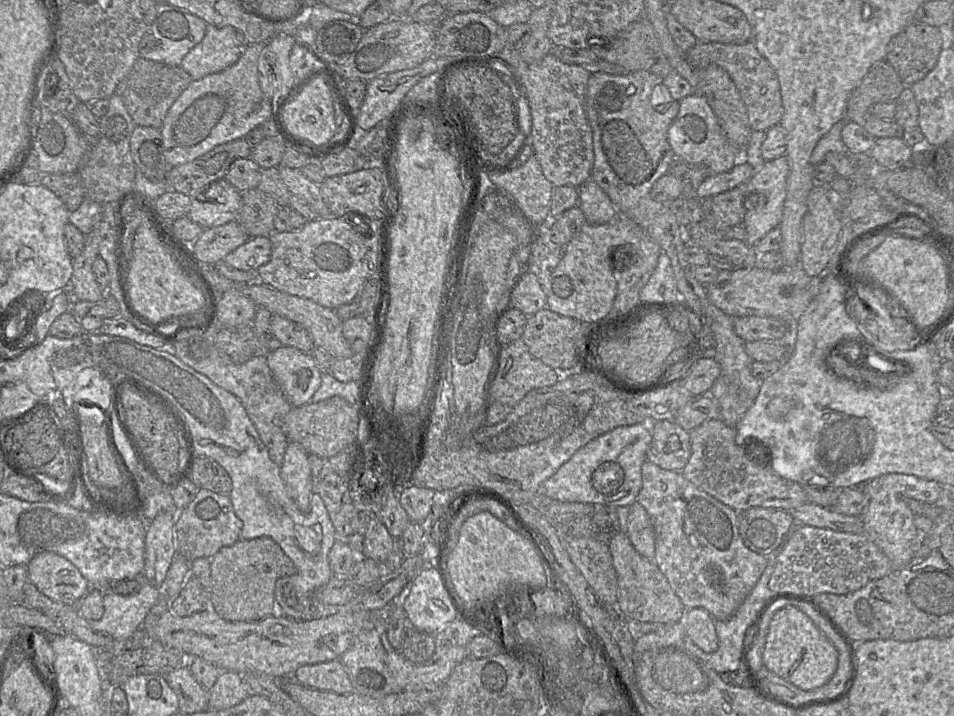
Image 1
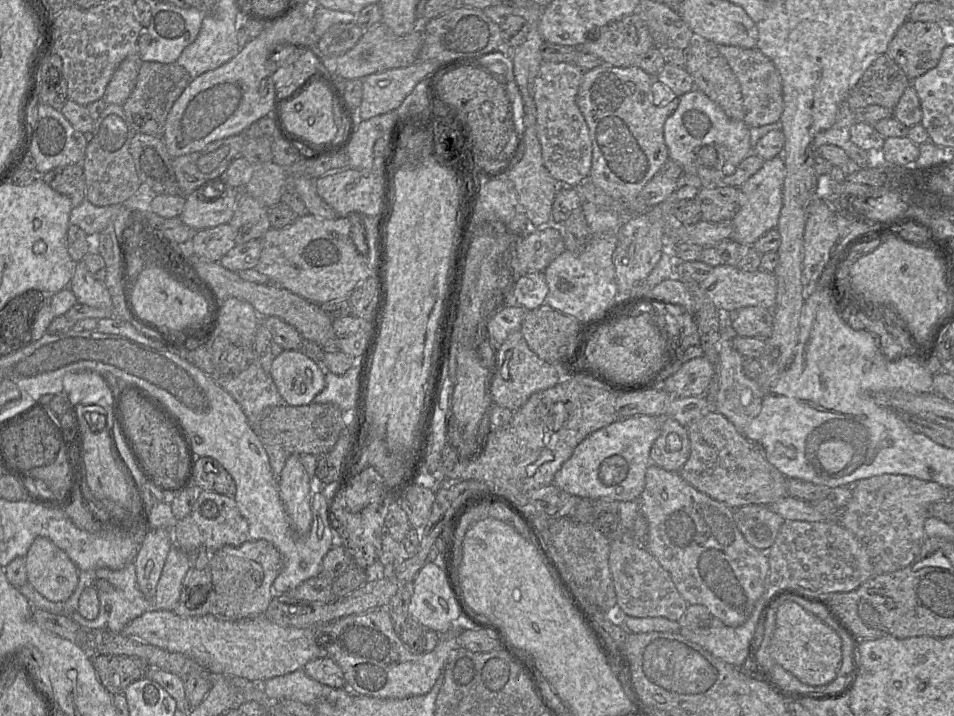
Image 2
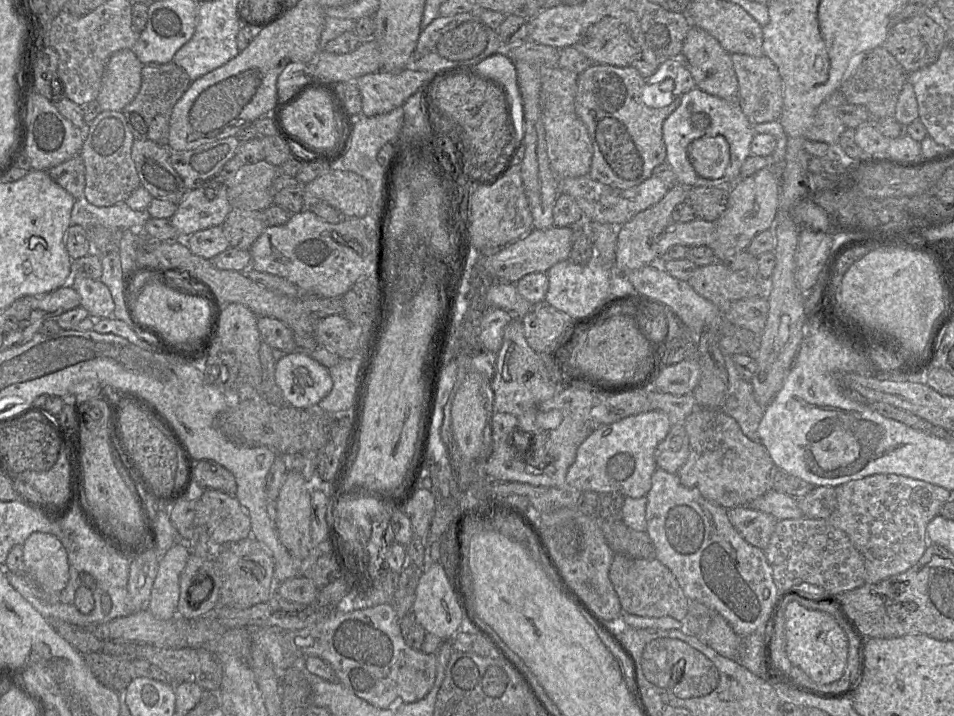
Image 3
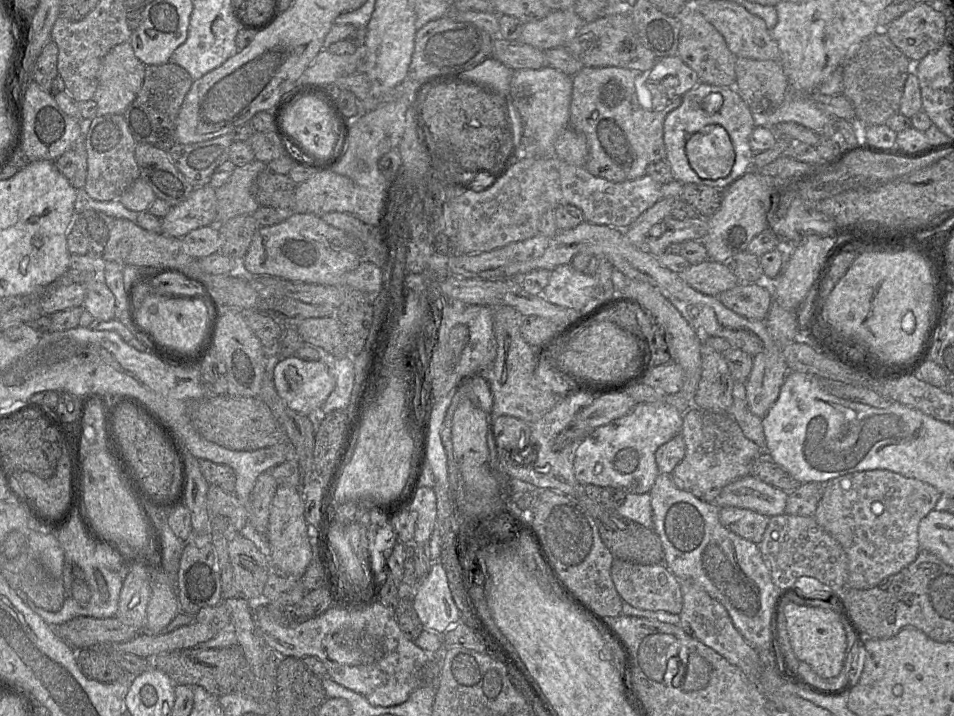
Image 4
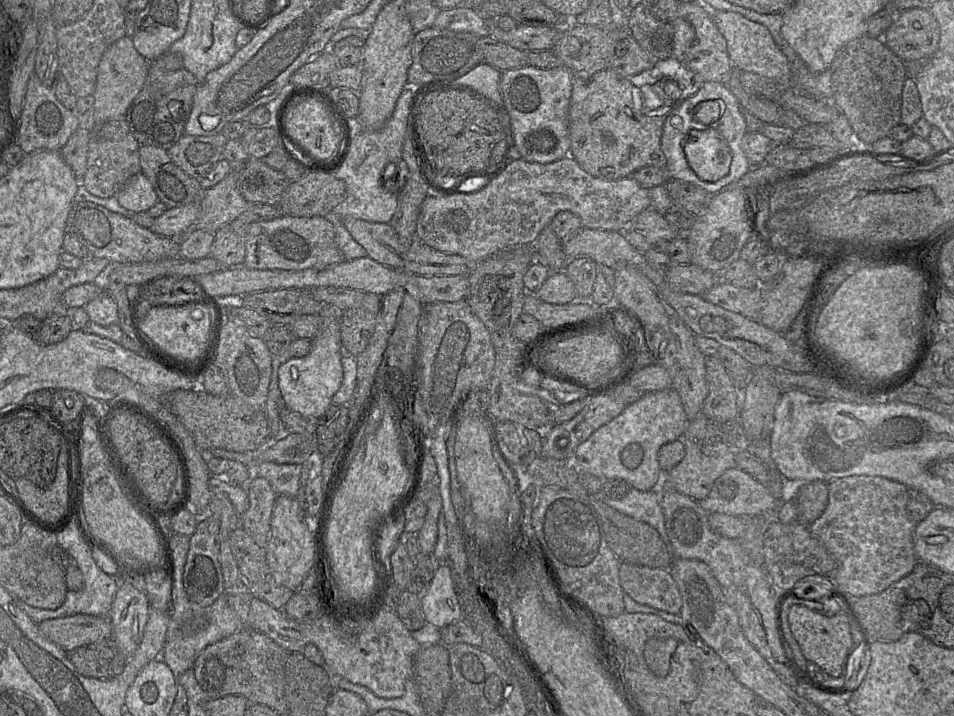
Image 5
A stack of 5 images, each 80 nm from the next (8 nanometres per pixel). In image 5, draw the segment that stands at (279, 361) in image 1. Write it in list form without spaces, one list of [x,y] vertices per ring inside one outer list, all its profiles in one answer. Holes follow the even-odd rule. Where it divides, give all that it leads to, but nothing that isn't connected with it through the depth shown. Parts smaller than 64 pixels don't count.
[[[325,307],[320,313],[315,314],[321,317],[321,327],[318,334],[311,340],[309,353],[304,357],[293,357],[281,363],[278,368],[278,388],[284,402],[284,406],[291,411],[309,420],[316,420],[326,411],[331,404],[333,395],[340,387],[343,378],[341,357],[343,347],[341,344],[341,333],[339,324],[339,312],[332,308]]]

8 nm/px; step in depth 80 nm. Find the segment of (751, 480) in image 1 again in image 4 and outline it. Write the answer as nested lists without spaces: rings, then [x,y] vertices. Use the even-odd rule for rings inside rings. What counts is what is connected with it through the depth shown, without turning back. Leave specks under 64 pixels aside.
[[[696,406],[683,414],[681,434],[686,445],[682,461],[671,473],[674,484],[707,503],[714,503],[729,483],[750,475],[750,463],[761,455],[761,449],[742,432],[727,413],[710,412]]]

